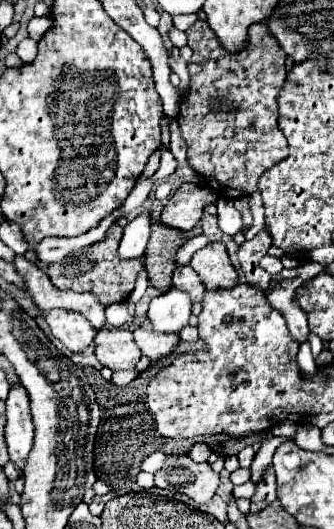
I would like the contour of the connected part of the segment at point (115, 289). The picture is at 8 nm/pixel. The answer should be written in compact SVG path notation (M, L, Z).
M114 224L108 230L104 240L88 246L86 250L80 250L78 254L68 256L60 264L52 264L48 268L50 280L58 288L68 288L68 290L76 290L76 292L90 292L104 306L126 300L128 294L134 290L134 282L136 282L138 274L142 272L142 260L120 260L118 252L116 252L120 238L122 238L122 228L118 224Z

